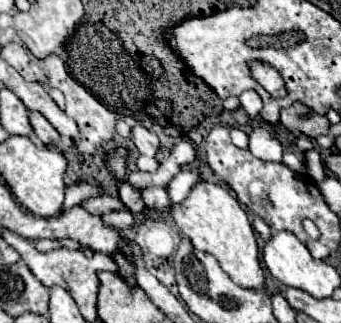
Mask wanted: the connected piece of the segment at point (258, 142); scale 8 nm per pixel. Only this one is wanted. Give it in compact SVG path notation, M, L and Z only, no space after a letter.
M250 133L250 151L264 161L282 161L282 143L272 133Z

